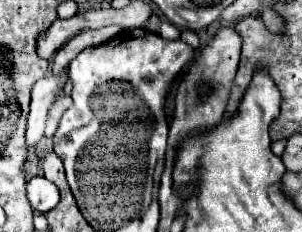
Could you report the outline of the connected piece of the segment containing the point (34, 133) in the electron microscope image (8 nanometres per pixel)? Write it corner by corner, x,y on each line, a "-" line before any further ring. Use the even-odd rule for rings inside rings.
63,69
59,75
51,75
51,77
47,75
33,85
31,113
27,121
27,145
29,147
37,145
37,141
43,137
49,109
61,95
65,83
67,83
67,69

